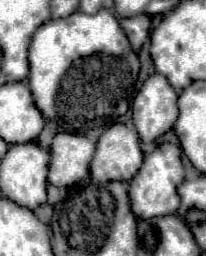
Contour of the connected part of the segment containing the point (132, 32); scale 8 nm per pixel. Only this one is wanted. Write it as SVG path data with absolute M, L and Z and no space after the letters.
M133 16L129 20L121 20L121 28L129 36L129 42L131 42L133 50L137 52L149 36L151 22L149 22L149 16Z

